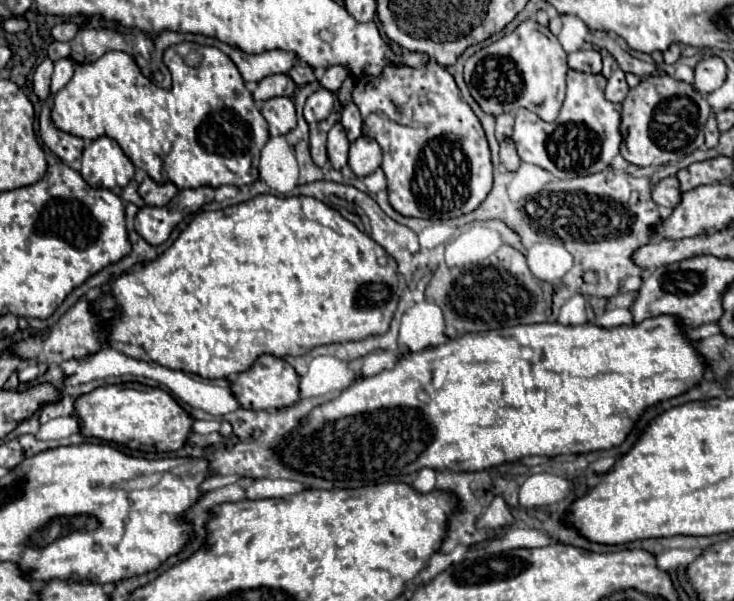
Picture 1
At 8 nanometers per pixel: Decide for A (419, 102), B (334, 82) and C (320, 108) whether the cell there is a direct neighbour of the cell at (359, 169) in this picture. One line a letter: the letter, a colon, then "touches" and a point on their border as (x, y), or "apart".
A: touches (377, 144)
B: apart
C: apart

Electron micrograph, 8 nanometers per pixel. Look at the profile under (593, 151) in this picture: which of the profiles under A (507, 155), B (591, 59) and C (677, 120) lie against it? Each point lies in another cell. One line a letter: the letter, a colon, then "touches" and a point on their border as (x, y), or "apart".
A: touches (515, 145)
B: touches (583, 71)
C: touches (620, 125)

